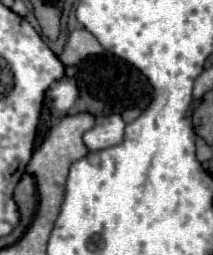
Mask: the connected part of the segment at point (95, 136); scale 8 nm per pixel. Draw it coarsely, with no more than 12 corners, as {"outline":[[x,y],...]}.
{"outline":[[121,114],[97,118],[83,134],[91,152],[117,146],[125,138]]}

